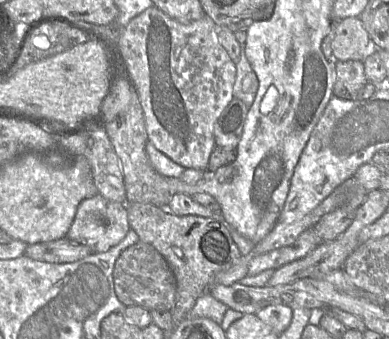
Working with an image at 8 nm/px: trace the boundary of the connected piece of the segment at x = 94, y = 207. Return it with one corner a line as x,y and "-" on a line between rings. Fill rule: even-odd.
96,194
79,204
66,237
88,246
92,253
103,253
120,243
129,230
127,204

